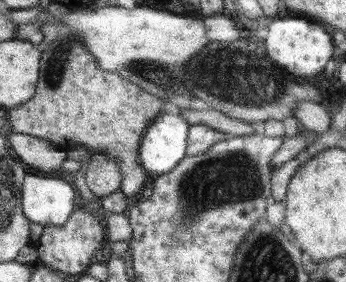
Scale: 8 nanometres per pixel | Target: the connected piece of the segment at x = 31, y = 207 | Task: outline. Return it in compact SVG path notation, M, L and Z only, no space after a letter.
M32 171L26 179L24 187L25 213L33 223L42 224L45 227L66 226L72 214L79 208L78 192L76 188L58 178L46 178L36 176Z

